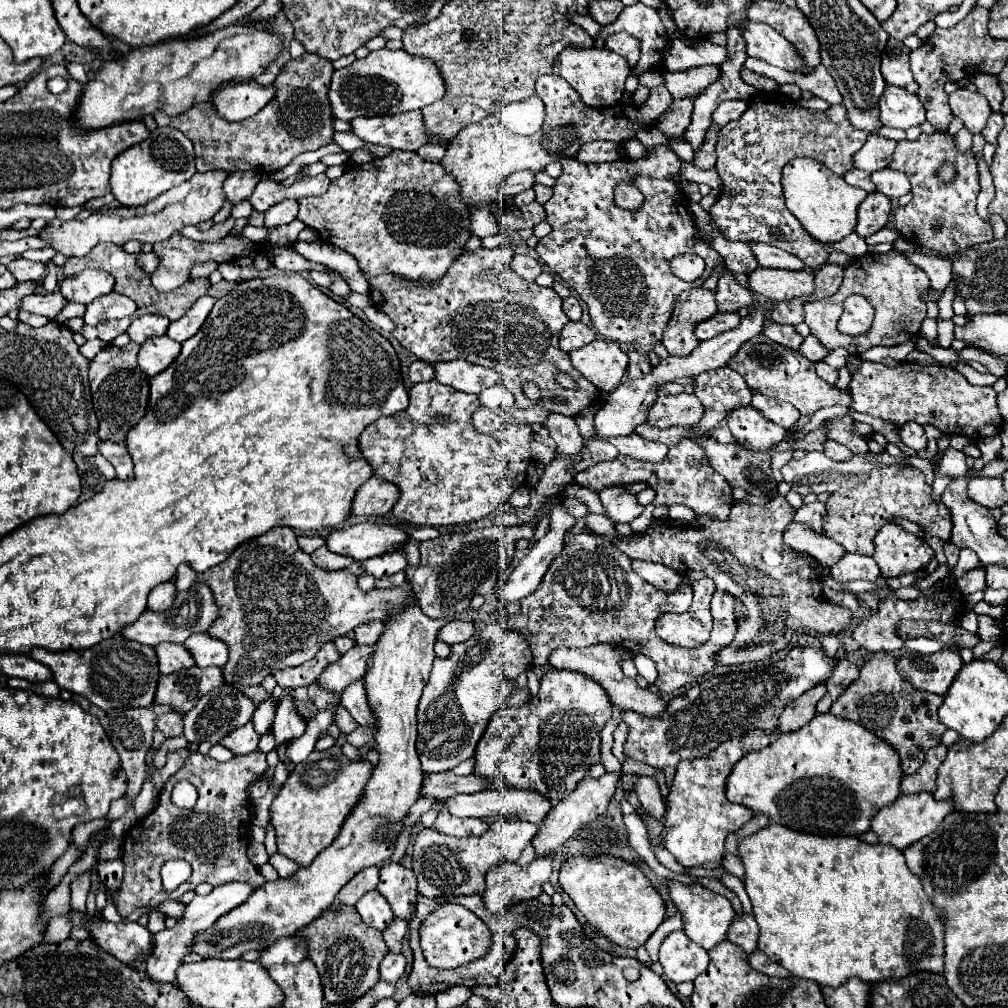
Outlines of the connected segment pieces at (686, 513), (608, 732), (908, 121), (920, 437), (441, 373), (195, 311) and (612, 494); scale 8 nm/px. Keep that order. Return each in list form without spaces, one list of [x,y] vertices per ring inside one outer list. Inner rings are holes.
[[[671,506],[669,508],[669,518],[691,524],[695,520],[695,512],[691,508],[687,508],[687,506]]]
[[[611,719],[600,732],[601,736],[601,763],[607,772],[618,772],[621,770],[621,762],[613,755],[613,732],[621,722],[620,719]]]
[[[897,86],[885,88],[879,108],[881,122],[891,128],[907,130],[911,126],[921,126],[925,122],[925,106],[919,102],[919,98]]]
[[[907,422],[907,424],[903,424],[899,436],[901,436],[901,442],[903,442],[907,448],[913,448],[915,452],[925,450],[925,446],[927,446],[925,430],[923,430],[923,426],[917,424],[917,422]]]
[[[453,360],[453,362],[439,362],[433,364],[435,368],[435,380],[447,386],[453,386],[455,390],[463,392],[481,392],[483,388],[495,386],[501,376],[493,372],[493,368],[473,366],[465,360]]]
[[[201,296],[183,318],[171,322],[171,326],[167,330],[167,336],[177,340],[177,342],[183,342],[183,340],[189,340],[191,336],[195,336],[195,332],[203,326],[205,318],[209,316],[213,304],[215,304],[215,298]]]
[[[625,486],[603,488],[603,492],[599,496],[601,496],[603,506],[607,508],[607,514],[615,522],[631,522],[645,508],[643,504],[637,502],[637,496],[635,494],[631,494],[631,492],[625,490]]]

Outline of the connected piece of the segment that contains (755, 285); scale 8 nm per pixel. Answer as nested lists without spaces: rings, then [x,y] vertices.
[[[757,268],[747,278],[749,288],[769,300],[791,300],[813,292],[813,272]]]

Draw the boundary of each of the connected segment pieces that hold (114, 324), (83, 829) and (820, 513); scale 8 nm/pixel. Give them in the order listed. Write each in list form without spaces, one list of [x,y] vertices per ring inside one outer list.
[[[125,318],[125,320],[107,320],[107,322],[97,324],[99,340],[103,340],[103,342],[111,342],[111,340],[115,340],[119,334],[127,332],[129,324],[131,324],[131,318]]]
[[[95,819],[91,822],[80,824],[72,831],[73,843],[81,851],[81,856],[85,853],[86,845],[88,844],[91,834],[100,831],[107,825],[106,819]]]
[[[813,502],[813,504],[803,504],[797,512],[795,512],[795,522],[807,524],[811,530],[815,530],[817,534],[825,534],[825,530],[821,528],[821,520],[825,516],[825,506],[821,502]]]

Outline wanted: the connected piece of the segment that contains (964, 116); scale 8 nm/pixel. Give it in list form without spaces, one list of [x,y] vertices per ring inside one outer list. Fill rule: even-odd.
[[[959,88],[957,92],[949,94],[949,108],[953,116],[957,116],[971,134],[979,134],[991,114],[989,102],[981,94],[969,92],[965,88]]]

